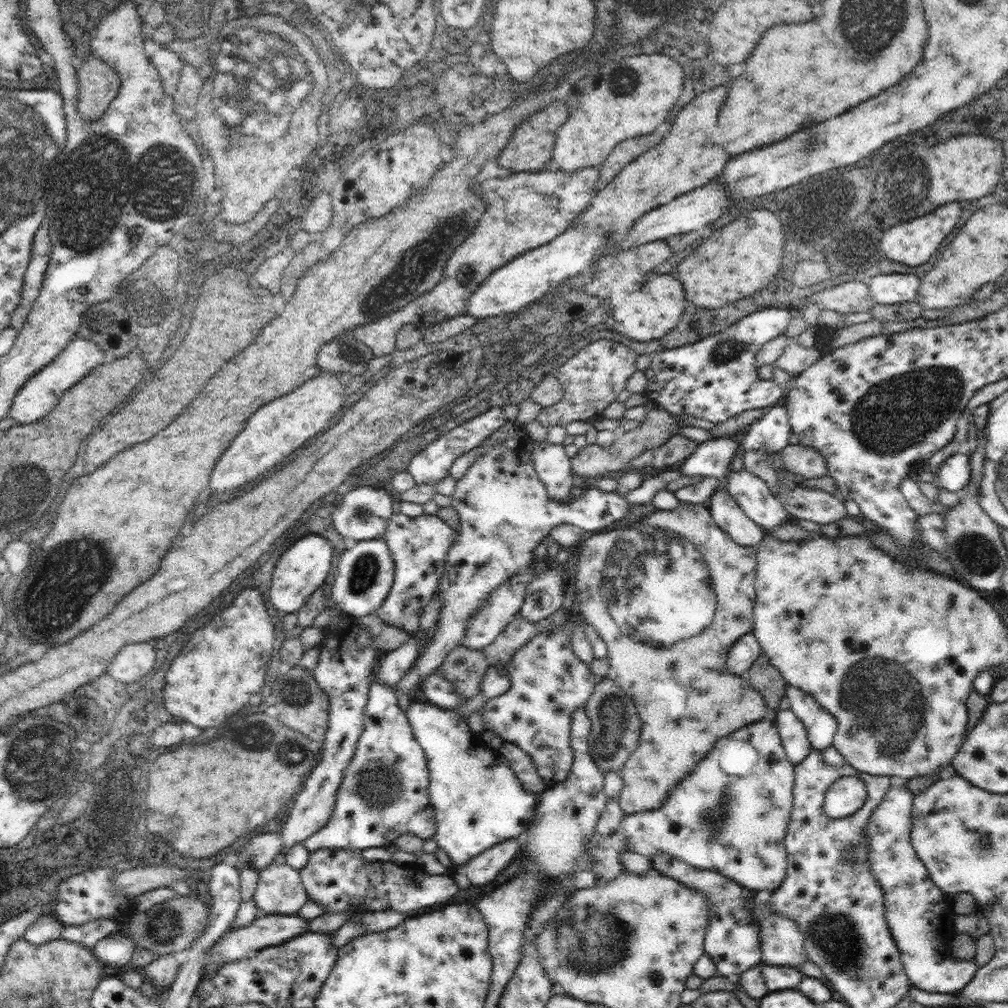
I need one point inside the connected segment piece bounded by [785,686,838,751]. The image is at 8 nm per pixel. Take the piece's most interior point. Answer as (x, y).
(821, 727)

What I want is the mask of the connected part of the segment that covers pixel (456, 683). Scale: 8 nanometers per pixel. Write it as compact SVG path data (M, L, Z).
M458 645L448 652L444 662L442 662L438 672L445 674L445 678L452 682L455 690L465 699L472 699L478 695L480 684L483 682L486 672L489 670L488 661L484 651L480 649L472 649L466 645Z

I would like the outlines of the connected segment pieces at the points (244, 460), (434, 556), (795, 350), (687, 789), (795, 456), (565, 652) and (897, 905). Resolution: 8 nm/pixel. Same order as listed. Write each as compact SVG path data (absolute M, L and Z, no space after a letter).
M320 371L292 392L264 404L254 416L250 416L244 430L218 460L210 478L210 488L216 492L224 492L232 490L234 486L242 486L244 482L254 480L256 476L282 462L289 454L297 452L308 438L318 436L328 429L328 422L344 405L346 396L349 396L346 394L348 387L340 381L341 373Z
M401 511L393 512L381 537L392 553L395 573L388 598L384 599L384 603L376 611L378 618L386 621L386 624L416 634L424 607L435 596L438 583L442 579L446 553L452 547L456 533L458 532L454 528L450 528L437 515L406 516Z
M789 338L785 347L784 355L780 355L775 365L790 373L792 378L798 376L803 370L816 363L822 357L822 352L818 348L804 348L802 344L796 342L796 338Z
M768 717L746 725L715 741L704 759L670 791L663 808L625 814L624 840L630 851L649 858L668 854L696 870L712 870L761 894L776 890L787 869L784 846L794 799L794 767L786 756L774 718Z
M788 443L778 452L778 456L782 460L782 469L800 474L806 479L828 475L826 459L812 446Z
M574 611L569 620L562 628L554 628L548 632L542 632L528 640L512 656L512 660L506 663L511 677L510 689L502 696L492 698L478 712L481 713L482 721L486 730L496 732L503 742L516 744L518 748L526 751L540 777L544 779L546 786L557 786L571 773L574 760L573 749L570 743L572 715L574 710L584 709L590 699L599 679L590 671L589 664L584 663L572 650L571 632L574 625L582 625L582 620Z
M905 785L891 786L881 804L874 808L864 832L868 838L868 862L870 862L870 872L878 880L884 892L884 908L886 908L886 922L890 928L895 944L897 945L904 970L908 974L911 986L917 987L926 992L942 992L942 994L956 994L968 985L975 972L978 970L975 959L963 961L957 959L950 951L950 941L953 935L958 934L954 929L955 904L950 895L938 888L938 885L930 878L927 868L912 846L912 819L911 811L913 806L912 793Z

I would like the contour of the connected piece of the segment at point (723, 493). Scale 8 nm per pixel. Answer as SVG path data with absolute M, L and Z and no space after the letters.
M724 486L718 488L707 506L714 522L740 546L758 546L766 531L750 520Z

